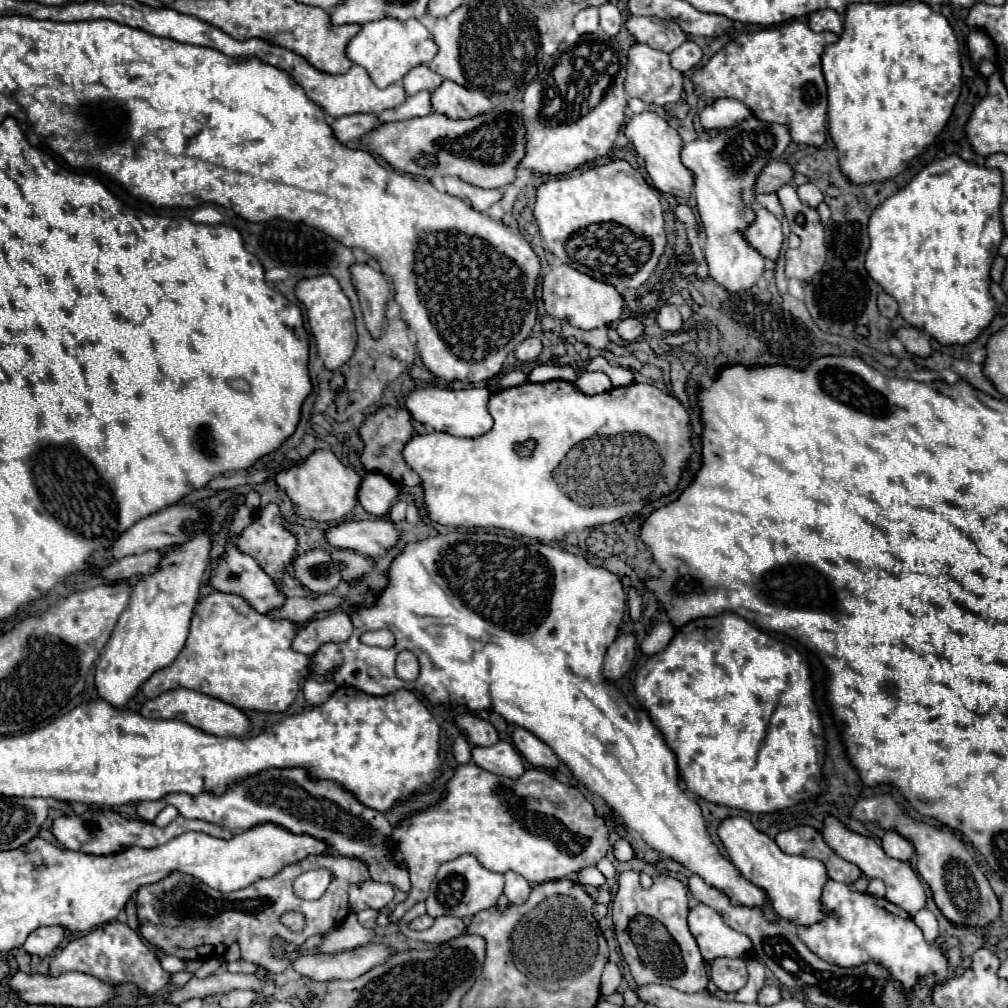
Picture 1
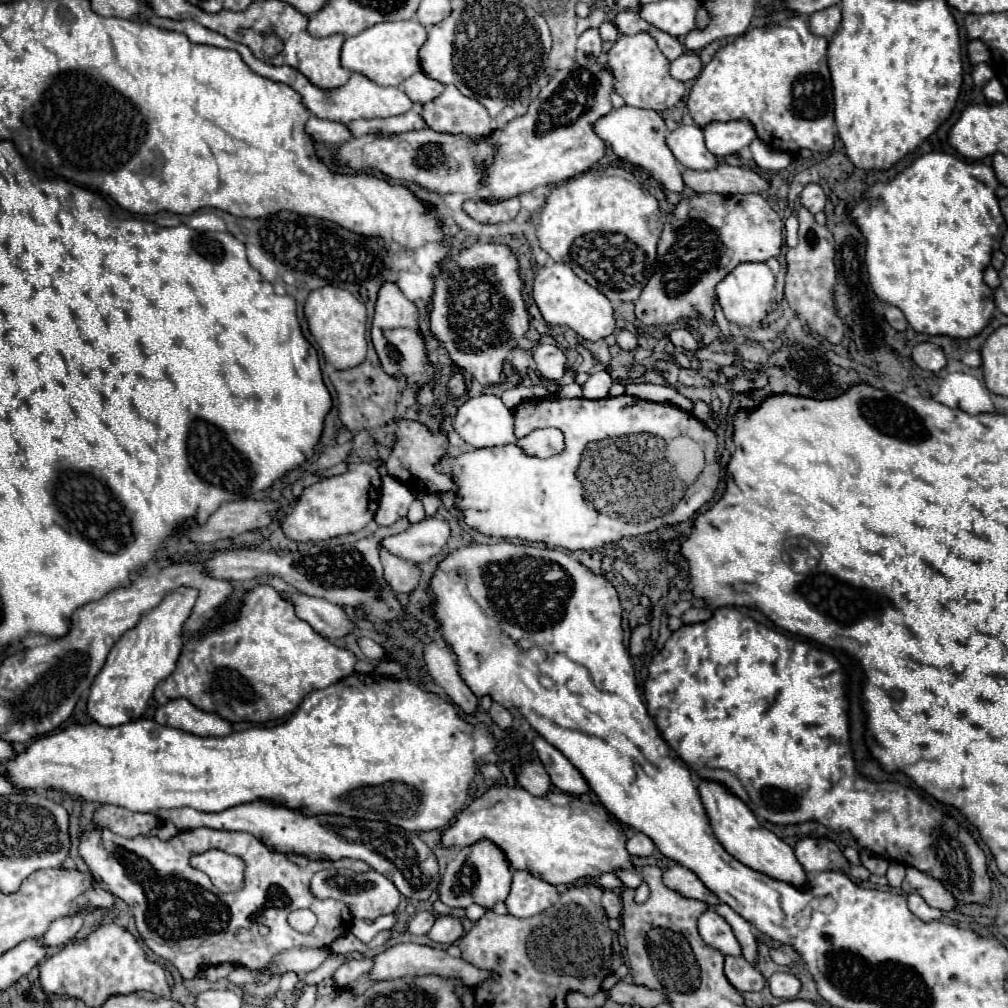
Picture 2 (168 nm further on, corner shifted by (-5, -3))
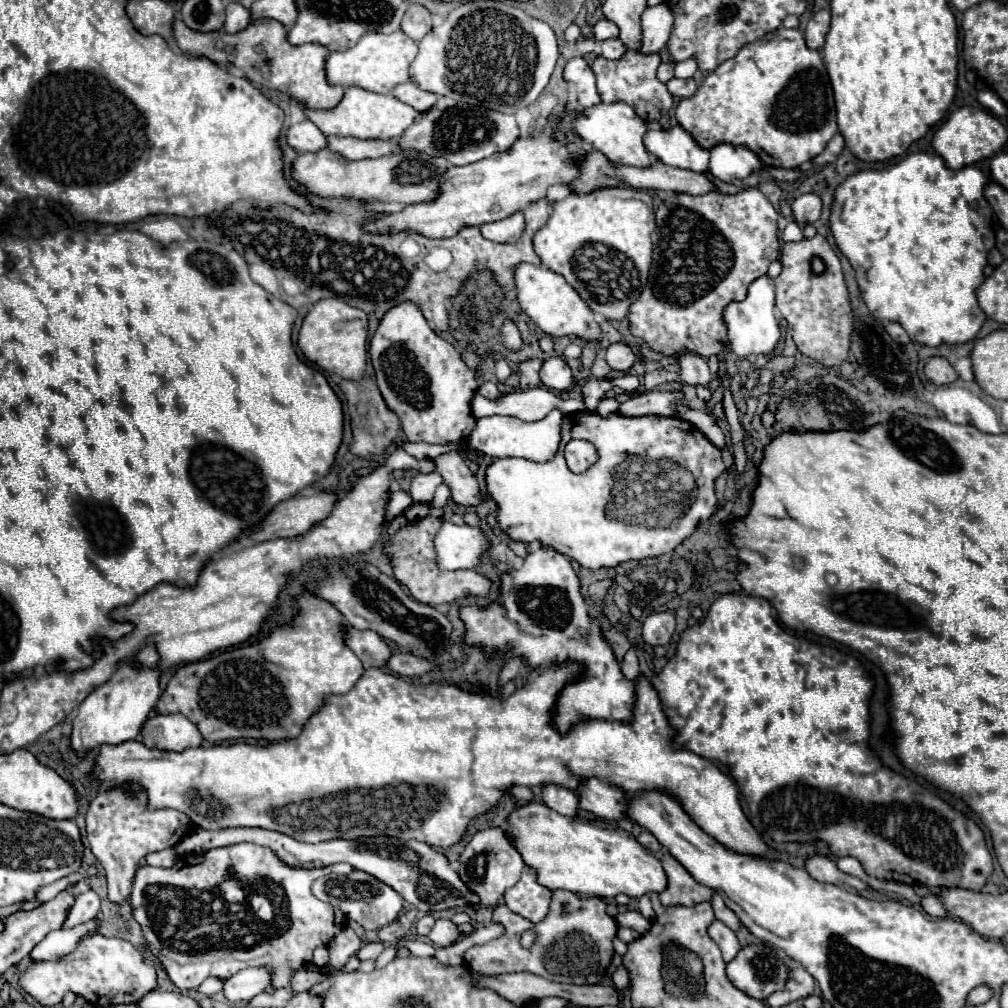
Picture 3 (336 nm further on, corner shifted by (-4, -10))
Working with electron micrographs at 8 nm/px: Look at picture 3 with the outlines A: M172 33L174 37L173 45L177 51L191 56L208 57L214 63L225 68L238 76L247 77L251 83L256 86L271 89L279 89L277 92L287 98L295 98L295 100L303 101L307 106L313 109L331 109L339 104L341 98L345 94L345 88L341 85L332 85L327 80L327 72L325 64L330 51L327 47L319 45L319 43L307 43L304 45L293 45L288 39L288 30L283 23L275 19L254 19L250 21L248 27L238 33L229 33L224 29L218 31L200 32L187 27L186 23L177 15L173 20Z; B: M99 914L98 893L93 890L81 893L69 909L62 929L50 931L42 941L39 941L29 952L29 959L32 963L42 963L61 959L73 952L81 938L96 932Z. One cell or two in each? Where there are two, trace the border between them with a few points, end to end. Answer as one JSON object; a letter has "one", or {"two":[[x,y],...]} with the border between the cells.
{"A":"one","B":{"two":[[96,919],[88,920],[73,928],[62,928]]}}

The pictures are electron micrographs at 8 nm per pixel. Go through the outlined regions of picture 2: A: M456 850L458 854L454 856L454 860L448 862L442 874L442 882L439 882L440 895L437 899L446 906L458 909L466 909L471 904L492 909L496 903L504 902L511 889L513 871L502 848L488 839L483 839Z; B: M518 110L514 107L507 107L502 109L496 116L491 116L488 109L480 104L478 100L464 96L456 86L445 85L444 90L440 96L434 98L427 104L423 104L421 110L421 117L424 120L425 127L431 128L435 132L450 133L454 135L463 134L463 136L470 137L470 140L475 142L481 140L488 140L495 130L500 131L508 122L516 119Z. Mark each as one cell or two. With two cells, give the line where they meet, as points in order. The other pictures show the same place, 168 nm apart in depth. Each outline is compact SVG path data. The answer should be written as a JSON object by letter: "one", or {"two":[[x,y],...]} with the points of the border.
{"A":"one","B":"one"}

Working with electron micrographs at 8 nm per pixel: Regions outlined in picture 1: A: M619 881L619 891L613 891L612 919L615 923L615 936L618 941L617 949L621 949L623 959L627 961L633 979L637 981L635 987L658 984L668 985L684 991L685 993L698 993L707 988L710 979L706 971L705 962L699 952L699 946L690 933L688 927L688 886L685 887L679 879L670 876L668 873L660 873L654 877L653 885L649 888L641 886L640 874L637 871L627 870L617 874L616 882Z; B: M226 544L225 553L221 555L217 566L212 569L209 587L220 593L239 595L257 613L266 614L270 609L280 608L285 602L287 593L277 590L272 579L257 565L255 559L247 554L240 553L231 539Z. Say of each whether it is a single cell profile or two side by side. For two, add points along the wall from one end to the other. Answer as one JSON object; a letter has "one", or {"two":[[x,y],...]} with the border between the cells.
{"A":"one","B":"one"}

